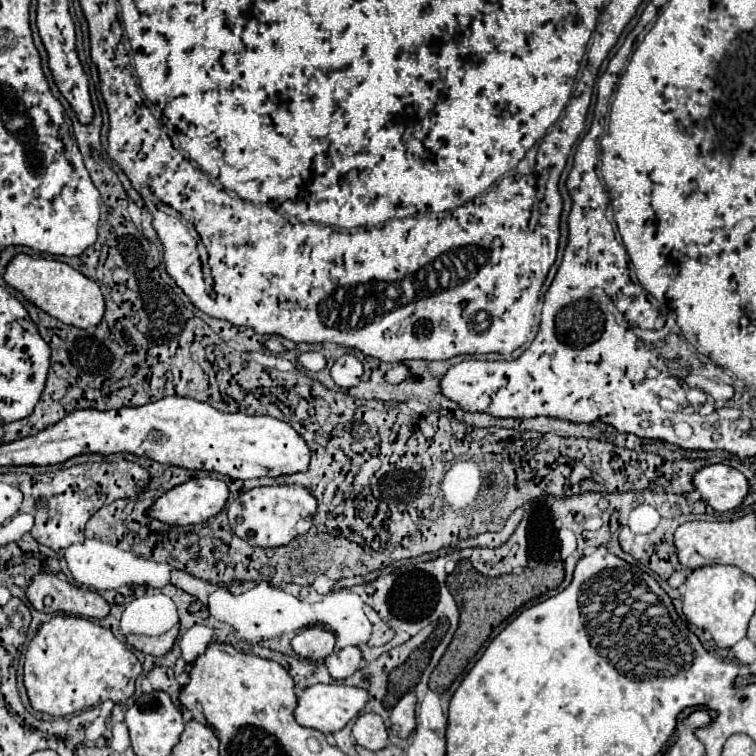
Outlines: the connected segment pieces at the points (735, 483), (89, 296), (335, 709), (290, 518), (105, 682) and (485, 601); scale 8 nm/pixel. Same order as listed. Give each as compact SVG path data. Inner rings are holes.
M708 465L694 475L694 485L702 493L702 499L716 511L730 511L742 505L750 491L748 479L730 465Z
M18 253L6 267L4 281L22 293L30 303L46 311L48 315L60 319L62 323L88 329L102 321L104 317L104 297L94 279L88 279L80 271L72 269L66 263L42 257L30 257L26 253Z
M330 683L330 685L312 685L298 697L298 707L294 711L296 721L302 727L318 729L322 733L336 733L340 731L352 717L356 717L364 705L368 703L368 691L360 687L350 687L344 683Z
M272 485L256 487L234 499L228 507L228 519L232 531L250 545L256 547L280 547L294 537L308 533L316 513L314 495L302 485Z
M56 615L44 623L30 641L24 659L24 685L30 703L36 711L52 717L98 707L106 699L124 705L134 695L140 673L142 663L110 629L74 615Z
M462 559L456 569L448 575L448 589L454 595L456 603L460 605L460 627L454 633L454 639L450 647L446 649L444 657L440 659L438 667L434 669L430 677L430 689L436 693L444 693L456 677L462 675L468 661L478 653L478 649L486 643L486 639L492 635L494 627L498 627L504 619L508 619L514 611L518 611L528 601L536 599L538 595L544 595L546 591L556 589L564 581L564 567L558 561L554 567L552 563L538 563L530 561L524 573L520 575L500 575L500 577L484 577L478 573L468 559Z

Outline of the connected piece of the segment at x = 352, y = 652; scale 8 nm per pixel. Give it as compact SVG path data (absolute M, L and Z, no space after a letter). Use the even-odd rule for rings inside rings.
M344 647L336 653L332 653L326 661L332 679L336 679L336 681L342 681L342 679L354 675L354 671L360 669L360 663L362 663L362 653L358 647Z

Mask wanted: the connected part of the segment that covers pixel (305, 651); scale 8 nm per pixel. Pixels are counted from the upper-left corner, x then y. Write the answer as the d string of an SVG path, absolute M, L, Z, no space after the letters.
M306 627L292 639L292 649L310 661L318 661L328 657L334 651L334 633L322 627Z

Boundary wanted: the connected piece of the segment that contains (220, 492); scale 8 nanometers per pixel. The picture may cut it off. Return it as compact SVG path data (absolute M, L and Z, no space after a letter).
M200 477L200 479L190 479L166 491L162 497L154 501L154 505L150 507L150 511L146 511L146 515L168 525L194 525L218 515L226 505L226 499L228 499L228 487L224 481L212 477Z

